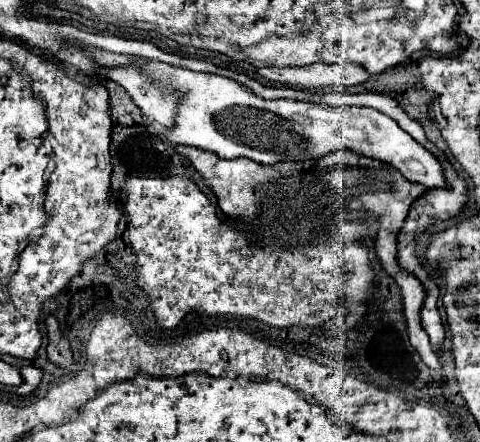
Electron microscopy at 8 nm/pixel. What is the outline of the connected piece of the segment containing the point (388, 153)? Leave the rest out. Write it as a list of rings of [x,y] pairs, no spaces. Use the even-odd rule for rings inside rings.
[[[140,60],[140,64],[154,84],[172,86],[182,92],[182,102],[176,114],[176,130],[166,130],[170,142],[210,150],[228,160],[248,158],[262,166],[320,160],[330,152],[350,148],[360,156],[390,164],[410,182],[420,182],[426,188],[444,186],[442,166],[436,158],[382,112],[348,106],[332,108],[294,100],[262,100],[248,88],[224,76],[192,72],[148,60]]]

